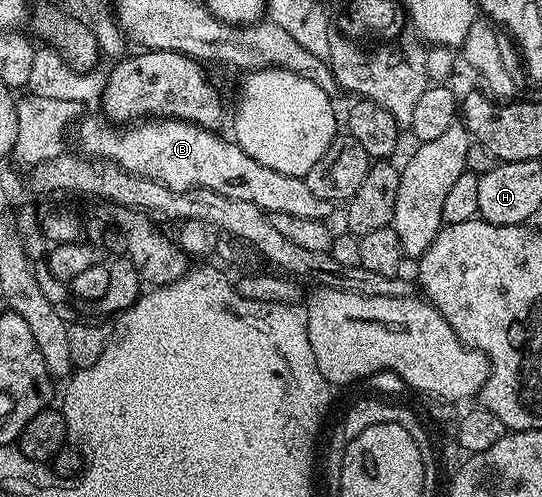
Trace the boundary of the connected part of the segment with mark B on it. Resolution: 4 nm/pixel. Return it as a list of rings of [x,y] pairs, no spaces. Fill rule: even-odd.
[[[84,115],[78,121],[79,126],[79,148],[78,151],[84,157],[94,158],[99,162],[110,162],[145,178],[153,178],[174,192],[184,192],[194,188],[213,190],[217,194],[225,194],[225,198],[241,198],[241,202],[253,202],[253,206],[262,208],[270,214],[280,211],[293,214],[299,218],[323,220],[330,214],[333,208],[332,201],[317,198],[309,190],[306,179],[301,176],[290,176],[289,174],[277,174],[277,170],[269,170],[269,166],[261,166],[234,139],[218,136],[218,131],[202,128],[196,124],[190,124],[188,120],[169,120],[166,118],[144,118],[138,122],[132,122],[120,131],[114,123],[108,122],[102,115]]]

